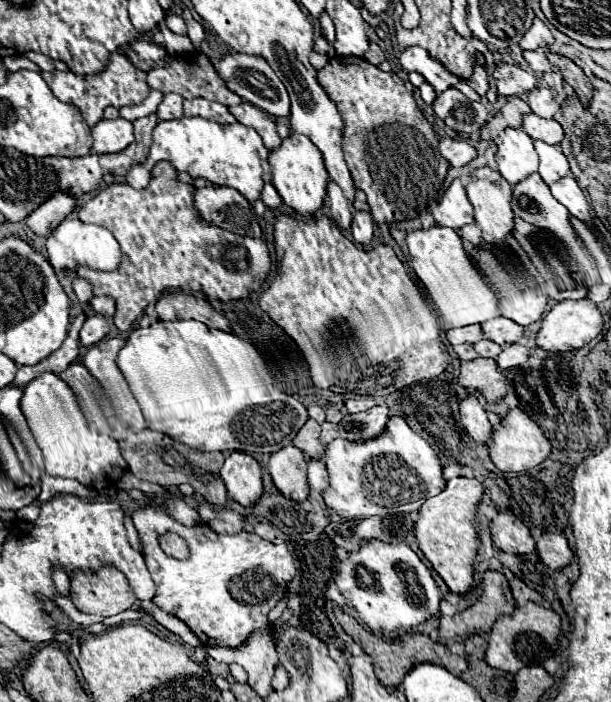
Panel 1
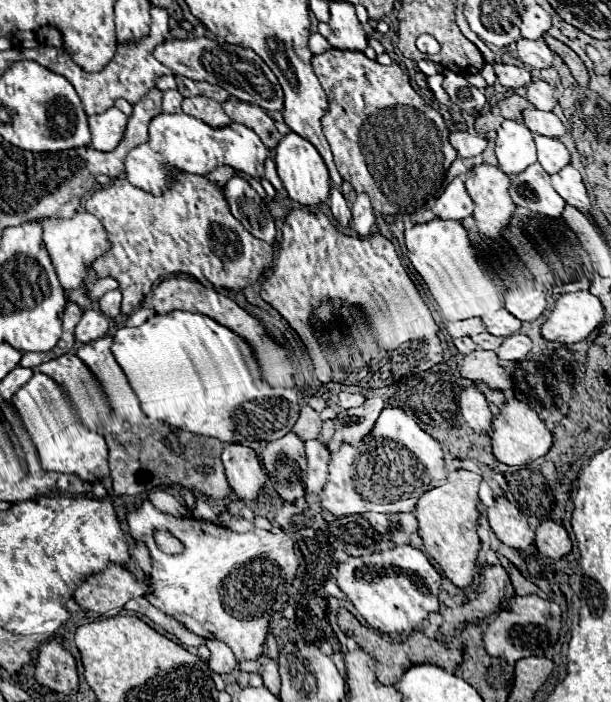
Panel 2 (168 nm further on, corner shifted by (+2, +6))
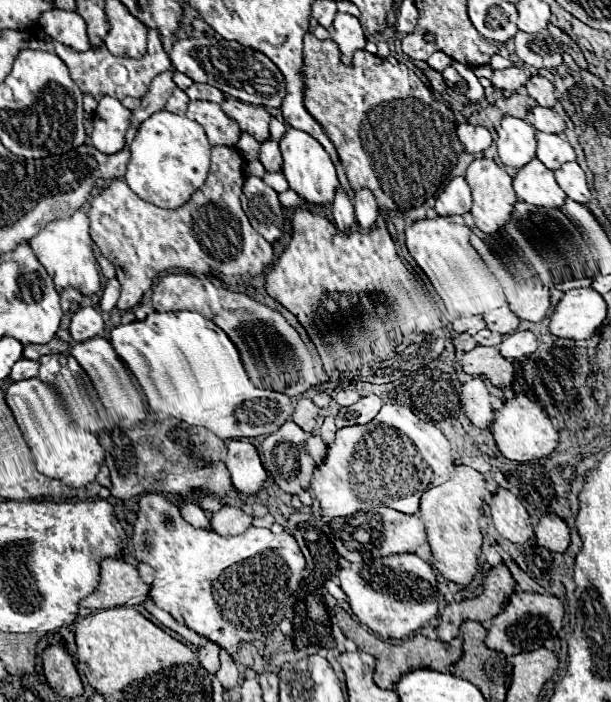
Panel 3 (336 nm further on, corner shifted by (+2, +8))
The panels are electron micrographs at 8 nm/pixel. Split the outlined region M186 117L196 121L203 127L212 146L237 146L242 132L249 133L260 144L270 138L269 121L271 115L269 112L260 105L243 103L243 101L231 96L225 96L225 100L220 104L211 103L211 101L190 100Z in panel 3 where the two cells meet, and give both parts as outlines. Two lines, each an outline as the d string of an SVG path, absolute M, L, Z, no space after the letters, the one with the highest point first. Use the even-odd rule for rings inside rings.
M225 96L225 100L220 103L220 106L227 117L231 117L239 124L242 132L249 133L260 144L270 138L271 115L264 107L243 103L231 96Z
M190 100L186 117L203 127L212 146L237 146L242 135L239 124L227 117L218 103Z

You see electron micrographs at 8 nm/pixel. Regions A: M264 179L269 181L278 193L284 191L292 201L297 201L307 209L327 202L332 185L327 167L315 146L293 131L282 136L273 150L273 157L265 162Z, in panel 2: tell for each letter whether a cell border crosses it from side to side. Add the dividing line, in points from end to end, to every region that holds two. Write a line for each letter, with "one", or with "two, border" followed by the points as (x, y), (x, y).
A: two, border (273, 157), (275, 170), (284, 190)

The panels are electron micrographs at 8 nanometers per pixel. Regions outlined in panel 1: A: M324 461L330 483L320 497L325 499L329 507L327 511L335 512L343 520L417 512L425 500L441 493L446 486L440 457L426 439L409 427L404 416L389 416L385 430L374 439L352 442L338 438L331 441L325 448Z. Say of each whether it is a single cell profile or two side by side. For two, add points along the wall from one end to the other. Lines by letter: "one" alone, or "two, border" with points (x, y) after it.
A: one

